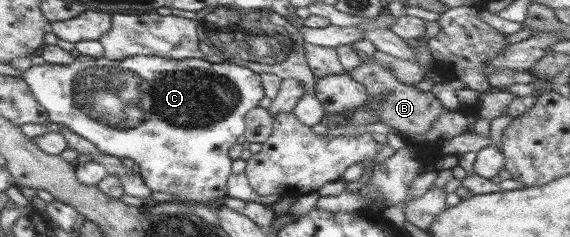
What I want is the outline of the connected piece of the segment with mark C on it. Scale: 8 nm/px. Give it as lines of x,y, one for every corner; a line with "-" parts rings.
134,55
114,61
84,56
70,65
35,60
29,69
21,71
19,79
47,112
48,124
60,124
106,155
132,159
139,166
138,174
150,192
169,193
176,196
174,202
183,204
207,204
225,197
232,163
227,151
236,144
238,136
243,135
243,116
257,107
264,96
260,75
250,69
196,58
180,61

